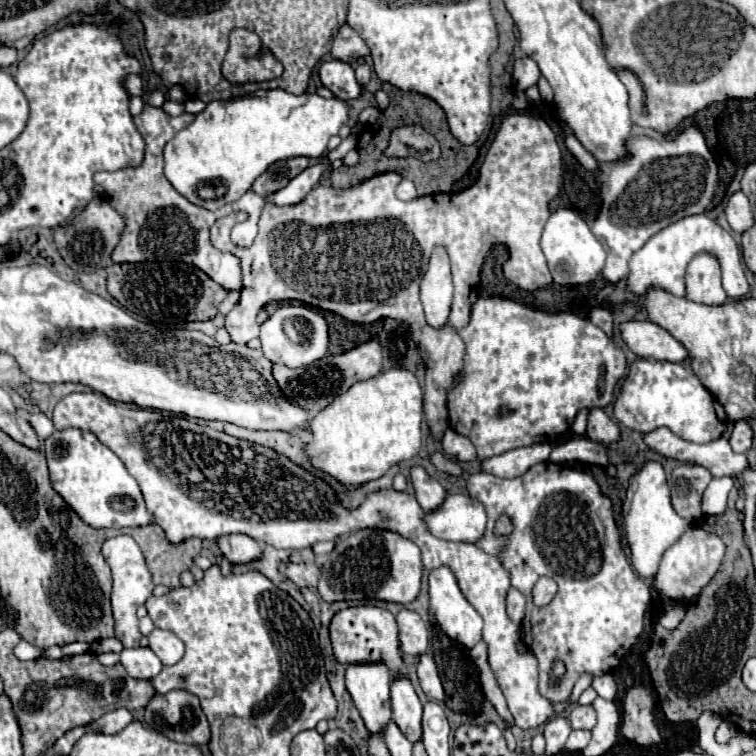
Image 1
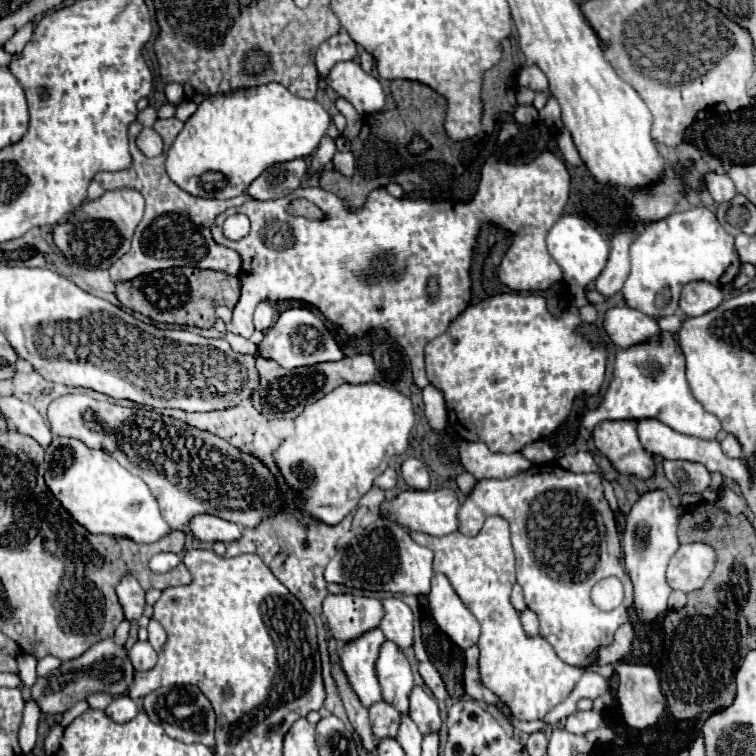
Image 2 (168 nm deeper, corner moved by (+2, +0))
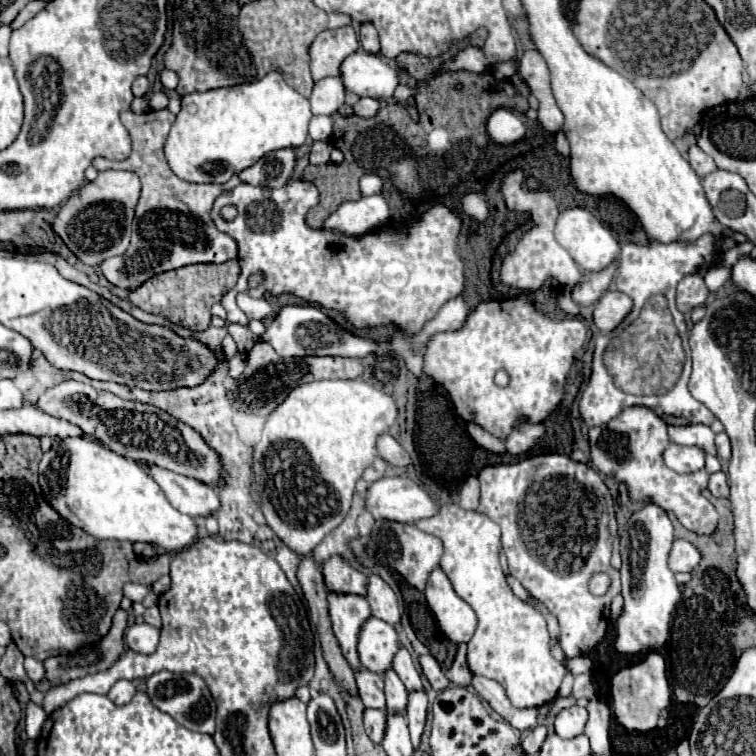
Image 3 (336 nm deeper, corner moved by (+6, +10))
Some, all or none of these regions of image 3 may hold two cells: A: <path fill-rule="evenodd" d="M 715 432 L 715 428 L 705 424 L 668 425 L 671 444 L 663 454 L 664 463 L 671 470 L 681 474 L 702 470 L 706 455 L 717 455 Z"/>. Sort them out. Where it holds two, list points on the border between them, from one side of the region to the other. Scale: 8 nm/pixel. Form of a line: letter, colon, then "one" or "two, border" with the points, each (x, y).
A: two, border (671, 443), (696, 445), (706, 454)

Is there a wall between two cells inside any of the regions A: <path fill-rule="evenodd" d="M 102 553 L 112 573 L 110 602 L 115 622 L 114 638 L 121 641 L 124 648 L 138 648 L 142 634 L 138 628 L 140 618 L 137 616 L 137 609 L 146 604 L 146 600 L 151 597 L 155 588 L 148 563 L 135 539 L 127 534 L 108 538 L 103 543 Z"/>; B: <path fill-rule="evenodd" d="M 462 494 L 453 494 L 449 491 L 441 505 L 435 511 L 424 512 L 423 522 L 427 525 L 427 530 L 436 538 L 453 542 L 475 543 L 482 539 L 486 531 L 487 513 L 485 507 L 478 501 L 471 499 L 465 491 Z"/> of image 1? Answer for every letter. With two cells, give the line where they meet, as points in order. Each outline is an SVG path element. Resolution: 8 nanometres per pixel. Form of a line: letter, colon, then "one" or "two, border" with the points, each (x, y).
A: one
B: one

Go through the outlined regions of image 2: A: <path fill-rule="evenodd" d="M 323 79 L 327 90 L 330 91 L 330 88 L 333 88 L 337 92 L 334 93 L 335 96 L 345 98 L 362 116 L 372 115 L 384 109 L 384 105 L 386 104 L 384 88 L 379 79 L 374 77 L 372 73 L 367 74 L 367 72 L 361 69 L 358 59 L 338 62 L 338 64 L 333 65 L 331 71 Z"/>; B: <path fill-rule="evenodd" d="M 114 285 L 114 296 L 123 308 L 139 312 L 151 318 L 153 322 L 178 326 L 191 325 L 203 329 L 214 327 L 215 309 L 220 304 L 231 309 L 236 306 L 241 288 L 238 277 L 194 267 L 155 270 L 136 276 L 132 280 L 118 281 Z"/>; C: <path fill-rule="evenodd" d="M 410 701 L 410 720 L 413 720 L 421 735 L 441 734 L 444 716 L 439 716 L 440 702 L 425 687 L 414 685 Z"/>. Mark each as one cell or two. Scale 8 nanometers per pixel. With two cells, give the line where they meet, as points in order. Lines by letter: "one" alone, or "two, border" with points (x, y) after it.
A: one
B: one
C: one

